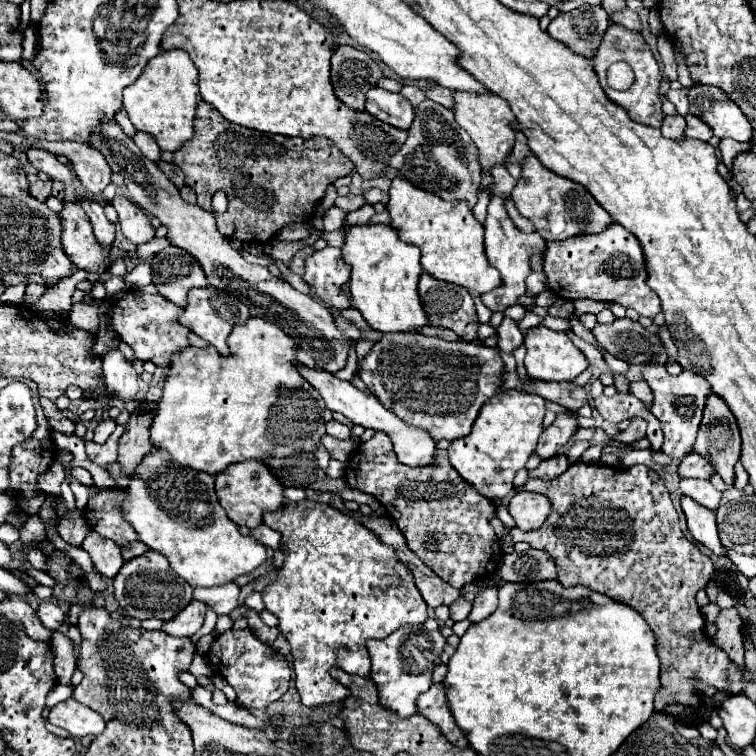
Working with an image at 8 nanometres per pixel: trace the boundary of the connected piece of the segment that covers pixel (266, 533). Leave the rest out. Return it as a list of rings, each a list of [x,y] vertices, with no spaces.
[[[261,524],[259,528],[253,528],[253,530],[251,530],[251,538],[255,538],[257,542],[261,542],[261,544],[273,548],[273,550],[277,550],[277,548],[279,548],[279,542],[281,542],[279,532],[267,528],[265,524]]]

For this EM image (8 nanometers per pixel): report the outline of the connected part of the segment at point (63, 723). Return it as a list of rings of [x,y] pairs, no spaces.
[[[69,698],[69,700],[53,706],[47,720],[51,724],[67,730],[73,738],[83,738],[87,734],[99,736],[105,728],[103,716],[99,712],[95,712],[93,708],[77,702],[75,698]]]

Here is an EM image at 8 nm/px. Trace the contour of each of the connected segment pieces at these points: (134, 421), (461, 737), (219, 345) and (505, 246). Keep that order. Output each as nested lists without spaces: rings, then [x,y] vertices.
[[[133,414],[129,424],[125,426],[117,450],[117,462],[121,464],[123,474],[131,474],[133,468],[143,460],[143,456],[151,452],[153,448],[149,442],[151,420],[153,420],[151,414]]]
[[[433,684],[427,692],[423,692],[423,696],[419,696],[419,700],[417,700],[417,708],[419,708],[419,714],[423,714],[427,720],[431,720],[431,724],[435,724],[439,728],[439,732],[443,732],[443,736],[447,736],[447,740],[451,744],[455,744],[457,748],[467,746],[465,734],[455,726],[453,714],[447,706],[443,684]]]
[[[205,286],[205,288],[191,288],[191,292],[187,296],[187,306],[183,310],[183,316],[179,316],[179,324],[187,326],[199,338],[203,338],[211,346],[215,346],[221,356],[229,356],[227,336],[231,334],[231,328],[235,324],[241,324],[247,318],[249,318],[249,310],[247,310],[247,306],[243,302],[239,302],[235,296],[231,296],[225,290]]]
[[[491,196],[489,208],[487,208],[487,222],[485,222],[485,252],[489,254],[491,266],[497,268],[501,272],[501,288],[495,288],[487,294],[481,294],[483,304],[491,310],[491,312],[503,312],[505,308],[517,304],[519,296],[525,294],[525,278],[529,276],[531,268],[529,268],[529,256],[531,254],[541,254],[543,252],[543,238],[529,238],[527,234],[519,232],[515,228],[515,224],[509,220],[505,206],[503,206],[503,198],[501,196]]]

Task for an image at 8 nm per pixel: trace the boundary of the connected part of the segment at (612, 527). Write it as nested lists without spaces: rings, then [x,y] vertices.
[[[575,462],[557,480],[543,482],[539,478],[527,478],[527,482],[516,491],[539,492],[547,496],[551,502],[551,512],[539,530],[523,532],[513,528],[511,542],[527,542],[531,548],[549,552],[559,570],[557,580],[563,586],[587,586],[599,594],[605,594],[611,600],[635,608],[651,626],[661,662],[661,690],[655,696],[655,712],[667,712],[699,726],[705,712],[699,688],[713,686],[729,694],[739,694],[743,690],[743,672],[705,636],[705,620],[695,602],[695,594],[707,588],[709,580],[713,578],[713,564],[709,556],[701,554],[699,548],[681,532],[669,492],[655,470],[645,466],[621,470],[615,466]]]

